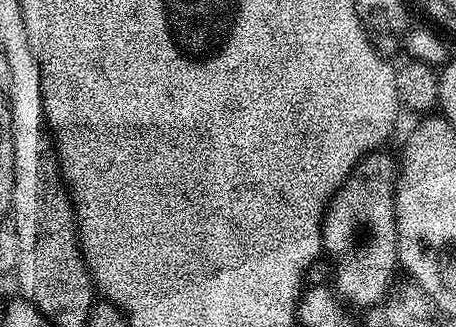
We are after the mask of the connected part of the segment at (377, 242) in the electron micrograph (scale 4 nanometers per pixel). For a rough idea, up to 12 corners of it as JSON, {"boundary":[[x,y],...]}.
{"boundary":[[370,152],[329,199],[321,247],[354,309],[399,268],[398,171]]}

